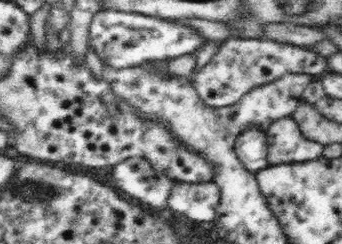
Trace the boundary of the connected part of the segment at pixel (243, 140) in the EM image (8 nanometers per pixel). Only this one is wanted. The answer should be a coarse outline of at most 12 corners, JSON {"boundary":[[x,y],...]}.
{"boundary":[[247,129],[237,154],[252,173],[269,167],[266,133]]}

